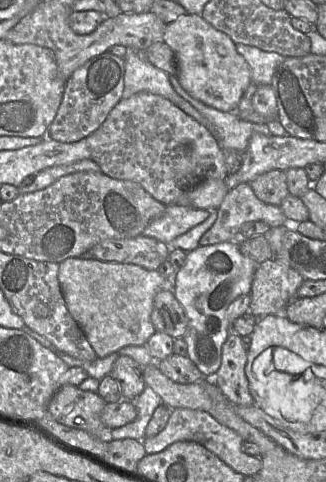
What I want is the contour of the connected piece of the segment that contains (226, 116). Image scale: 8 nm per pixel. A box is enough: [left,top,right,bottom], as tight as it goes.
[169,76,287,153]

